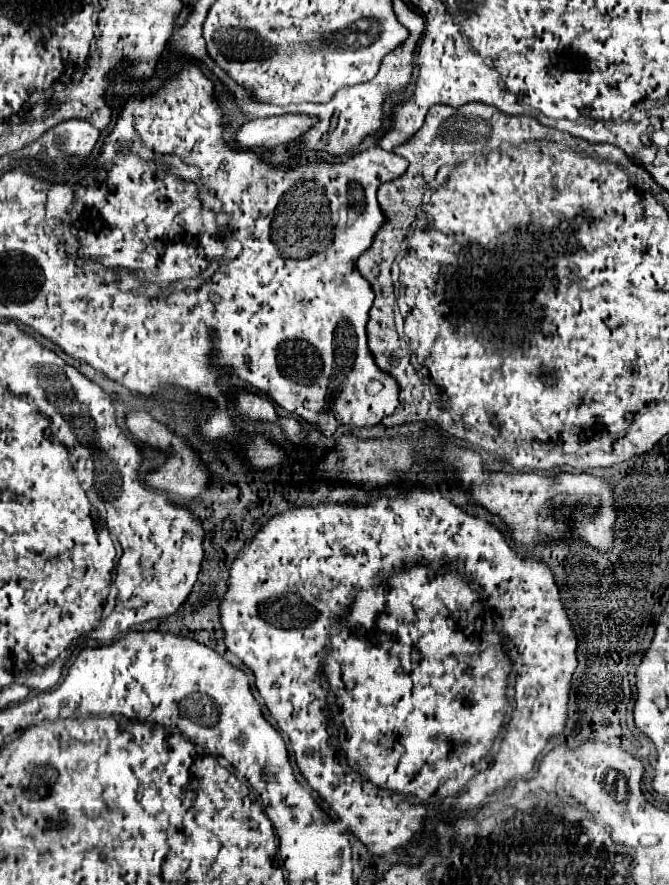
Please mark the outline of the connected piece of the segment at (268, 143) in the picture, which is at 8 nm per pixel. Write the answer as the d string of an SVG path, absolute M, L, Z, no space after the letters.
M283 114L283 116L271 116L271 118L257 118L247 124L243 124L241 130L237 130L235 140L241 148L275 148L287 142L293 142L301 134L305 134L317 120L305 116L305 114Z

